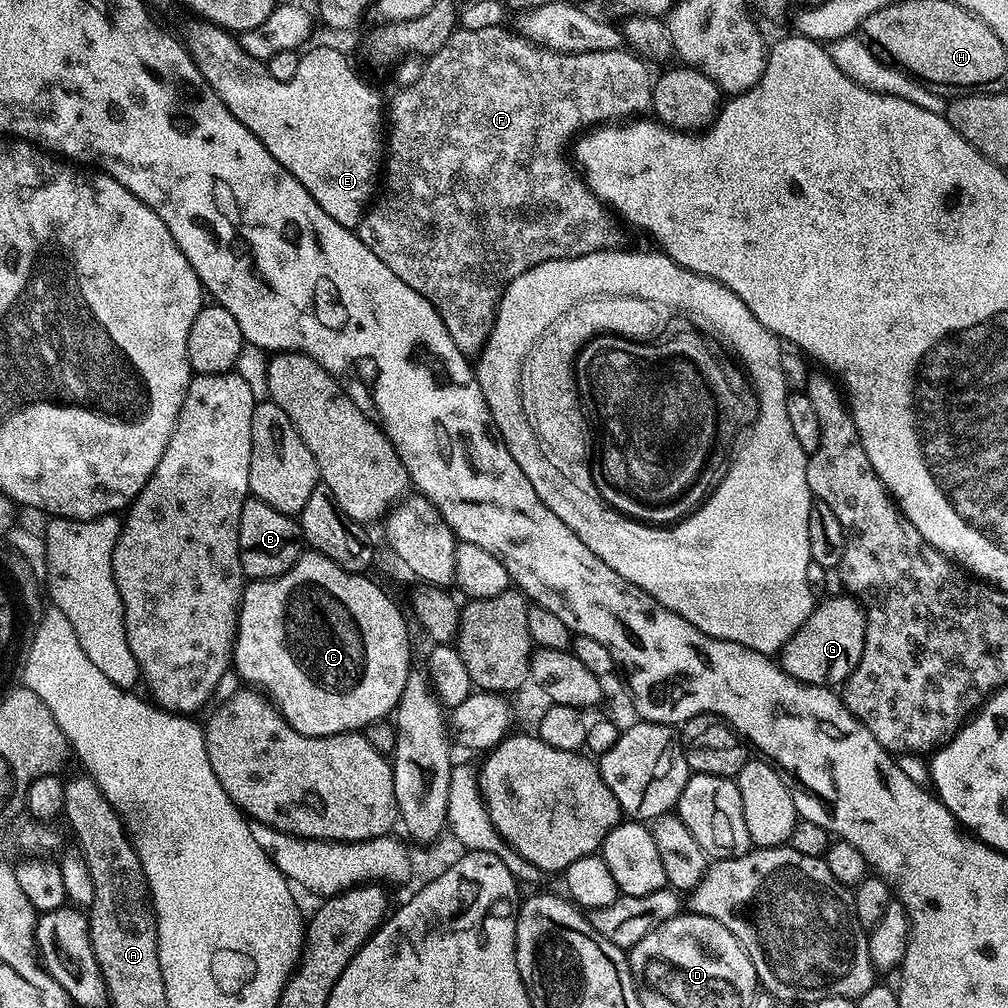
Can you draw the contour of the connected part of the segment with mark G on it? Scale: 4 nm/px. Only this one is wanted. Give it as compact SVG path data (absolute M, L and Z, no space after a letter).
M847 594L821 599L778 653L780 668L803 684L819 688L843 685L858 666L864 645L864 611Z

